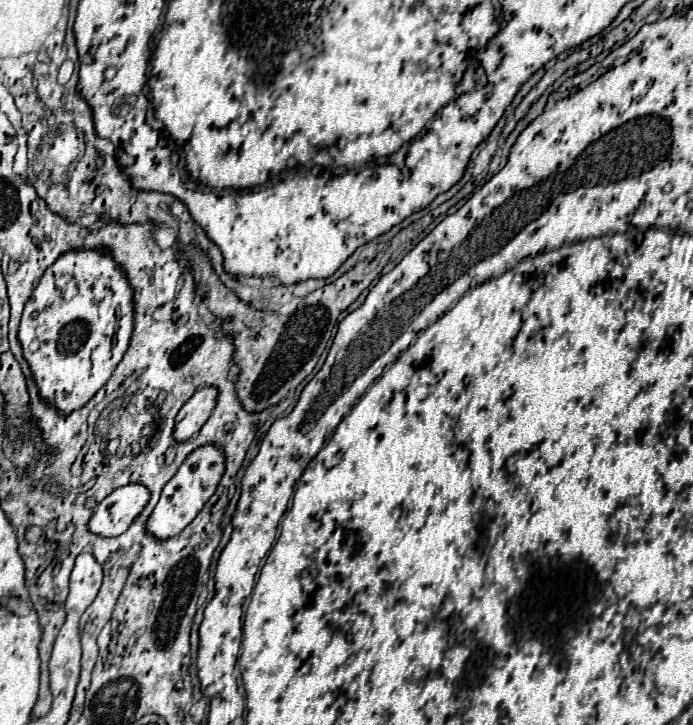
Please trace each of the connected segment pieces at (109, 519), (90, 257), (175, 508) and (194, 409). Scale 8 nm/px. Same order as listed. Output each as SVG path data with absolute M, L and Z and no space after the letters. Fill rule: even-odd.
M143 484L121 486L95 506L87 526L97 536L119 536L131 526L147 502L149 490Z
M73 250L63 254L53 266L49 266L43 278L39 280L29 302L25 304L17 338L23 348L23 356L31 368L31 376L39 388L41 400L49 402L59 414L67 416L83 408L107 384L113 370L127 352L131 332L133 332L133 290L123 270L111 260L111 254L103 254L101 250ZM65 274L75 276L77 284L77 296L69 302L61 298L61 292L55 286L55 280Z
M203 446L191 452L191 456L187 456L187 460L181 464L179 472L165 484L159 502L145 524L147 534L151 534L157 540L169 540L171 536L177 536L201 512L205 502L213 496L223 476L223 470L225 470L225 456L219 448Z
M211 386L201 388L193 394L191 400L179 410L179 414L175 418L175 428L173 428L175 442L185 442L193 434L199 432L199 428L207 422L207 418L213 412L213 406L217 400L217 390Z

